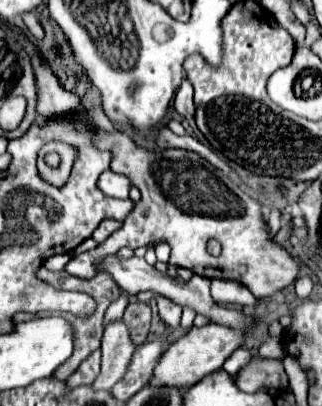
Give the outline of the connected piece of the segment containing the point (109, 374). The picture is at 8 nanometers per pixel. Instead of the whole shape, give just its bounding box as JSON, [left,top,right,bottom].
[91,322,135,390]

